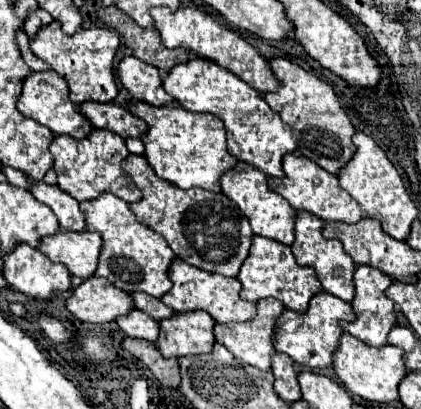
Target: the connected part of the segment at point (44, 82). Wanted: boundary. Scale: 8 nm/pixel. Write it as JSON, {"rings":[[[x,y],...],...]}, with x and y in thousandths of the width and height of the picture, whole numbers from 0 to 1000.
{"rings":[[[107,171],[107,176],[74,176],[59,196],[55,196],[55,220],[45,230],[40,244],[40,269],[55,284],[69,284],[78,293],[88,293],[93,303],[112,308],[126,328],[159,328],[173,337],[202,337],[211,328],[211,318],[221,318],[221,308],[211,303],[207,289],[197,289],[183,269],[178,254],[164,249],[164,220],[159,220],[159,200],[126,171]]]}

